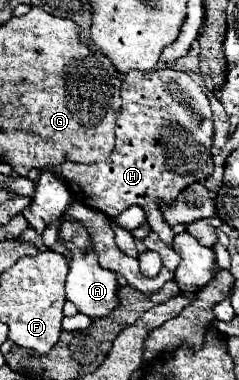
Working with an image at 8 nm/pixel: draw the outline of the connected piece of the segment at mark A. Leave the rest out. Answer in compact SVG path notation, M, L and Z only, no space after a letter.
M64 220L58 226L58 242L62 242L72 256L70 272L66 278L66 298L78 308L78 312L82 312L94 320L112 314L116 310L116 306L120 304L120 296L118 296L120 286L116 280L116 274L100 266L86 226L80 220Z

